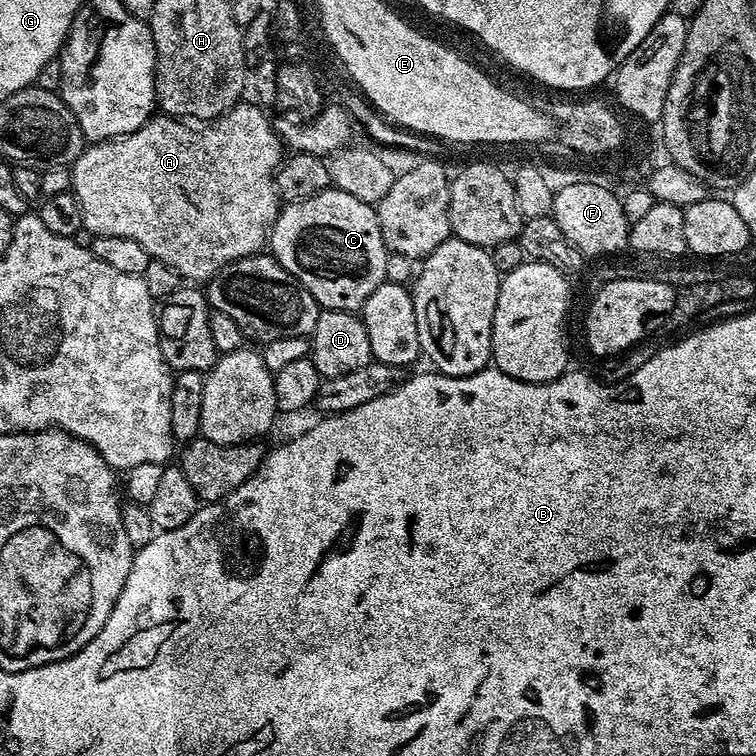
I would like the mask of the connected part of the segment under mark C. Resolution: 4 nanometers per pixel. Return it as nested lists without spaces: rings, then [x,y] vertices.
[[[335,186],[328,188],[324,192],[319,192],[316,196],[309,196],[301,199],[299,202],[288,202],[281,207],[280,215],[276,218],[276,223],[272,226],[270,233],[270,249],[271,255],[283,266],[287,272],[294,278],[298,278],[298,282],[302,286],[306,286],[306,290],[310,290],[310,294],[316,299],[321,309],[331,310],[334,312],[356,312],[363,309],[366,298],[370,298],[370,294],[374,294],[374,290],[379,284],[385,283],[384,275],[386,274],[386,258],[388,257],[388,248],[384,244],[382,238],[382,230],[380,223],[376,217],[375,207],[366,202],[362,202],[358,198],[354,198],[354,194],[346,194]]]

